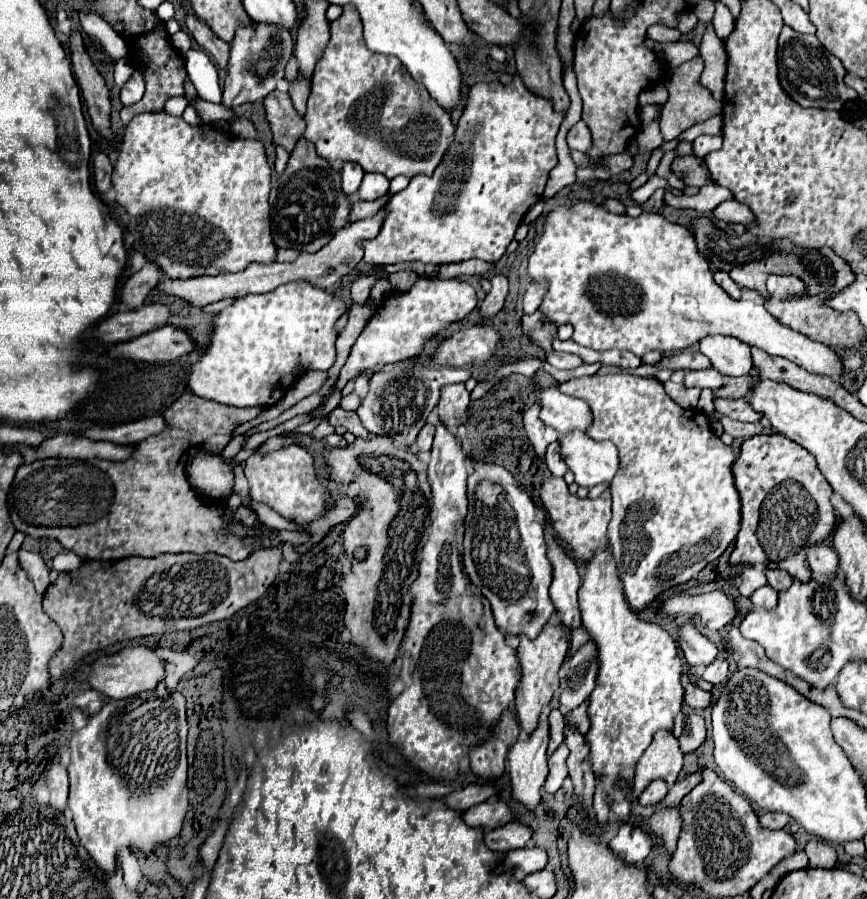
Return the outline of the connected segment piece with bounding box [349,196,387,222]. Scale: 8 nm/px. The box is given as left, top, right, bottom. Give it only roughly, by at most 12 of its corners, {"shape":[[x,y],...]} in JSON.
{"shape":[[387,196],[365,202],[359,200],[351,208],[351,222],[371,218]]}

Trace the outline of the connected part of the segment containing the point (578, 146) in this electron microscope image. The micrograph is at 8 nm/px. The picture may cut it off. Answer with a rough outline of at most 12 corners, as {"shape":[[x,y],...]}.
{"shape":[[579,120],[567,134],[571,150],[589,152],[593,146],[591,130]]}

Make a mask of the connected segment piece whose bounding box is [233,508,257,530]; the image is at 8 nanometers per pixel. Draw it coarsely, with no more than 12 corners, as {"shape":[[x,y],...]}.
{"shape":[[239,508],[233,520],[241,520],[249,530],[257,524],[257,516],[247,508]]}

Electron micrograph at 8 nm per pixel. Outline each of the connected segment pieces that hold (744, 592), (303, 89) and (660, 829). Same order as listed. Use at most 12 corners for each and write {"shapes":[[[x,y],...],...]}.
{"shapes":[[[747,566],[739,592],[749,598],[757,588],[769,584],[765,568]],[[301,76],[289,86],[289,96],[303,118],[309,84]],[[679,808],[655,812],[647,832],[673,856],[681,830]]]}

